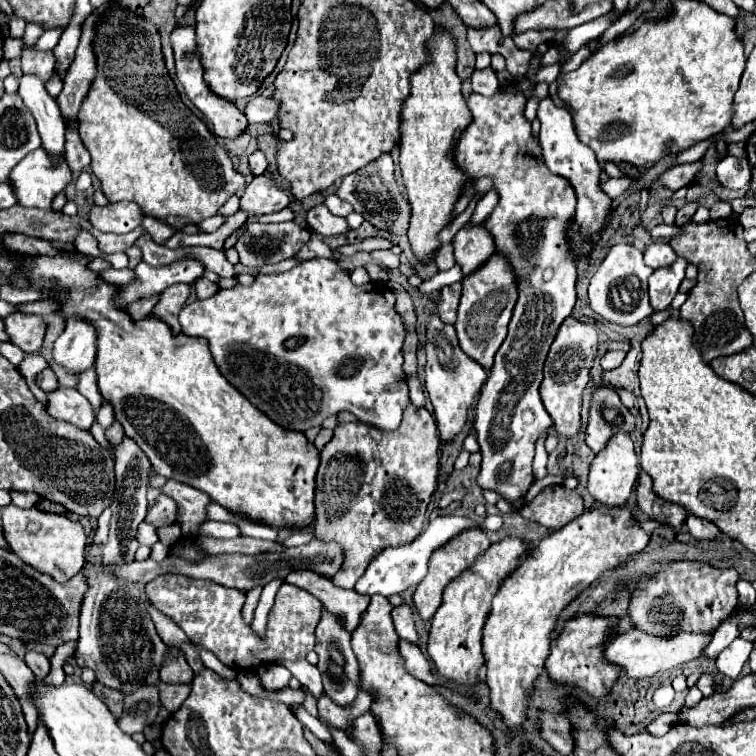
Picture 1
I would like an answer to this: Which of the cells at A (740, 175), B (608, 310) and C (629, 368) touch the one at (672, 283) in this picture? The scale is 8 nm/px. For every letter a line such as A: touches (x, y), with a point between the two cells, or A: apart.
A: apart
B: touches (648, 292)
C: apart

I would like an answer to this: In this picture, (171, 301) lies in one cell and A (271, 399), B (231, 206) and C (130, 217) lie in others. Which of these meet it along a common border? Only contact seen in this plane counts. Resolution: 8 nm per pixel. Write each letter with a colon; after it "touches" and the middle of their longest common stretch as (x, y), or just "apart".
A: touches (178, 317)
B: apart
C: apart

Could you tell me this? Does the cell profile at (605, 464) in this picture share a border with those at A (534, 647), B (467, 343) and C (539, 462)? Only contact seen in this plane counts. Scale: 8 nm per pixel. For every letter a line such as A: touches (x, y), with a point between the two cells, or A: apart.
A: touches (609, 506)
B: apart
C: apart

